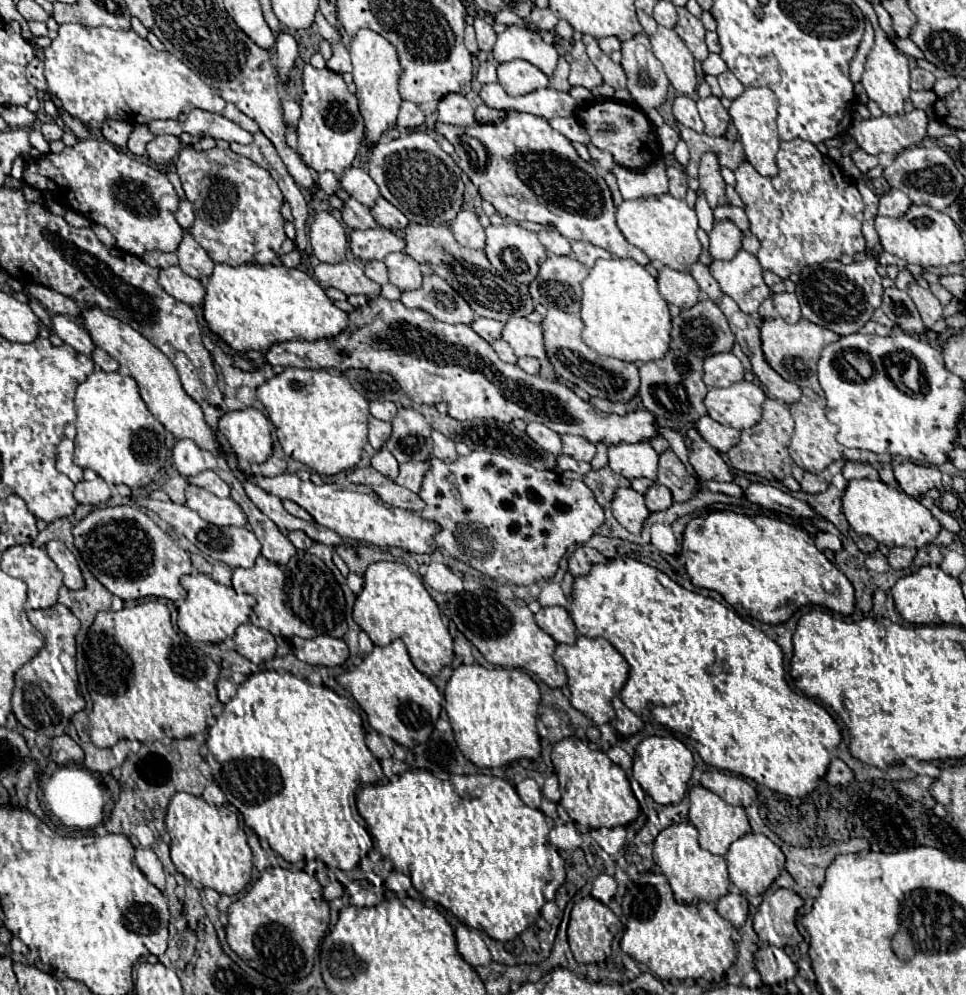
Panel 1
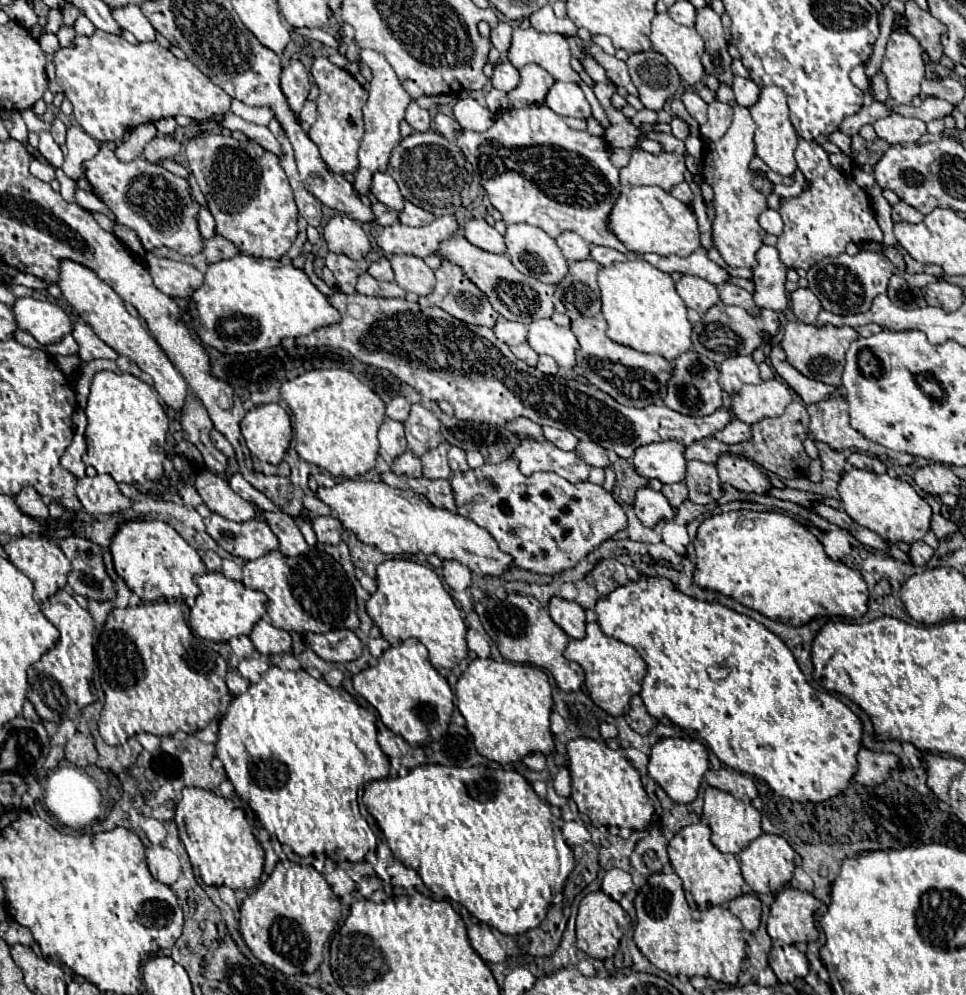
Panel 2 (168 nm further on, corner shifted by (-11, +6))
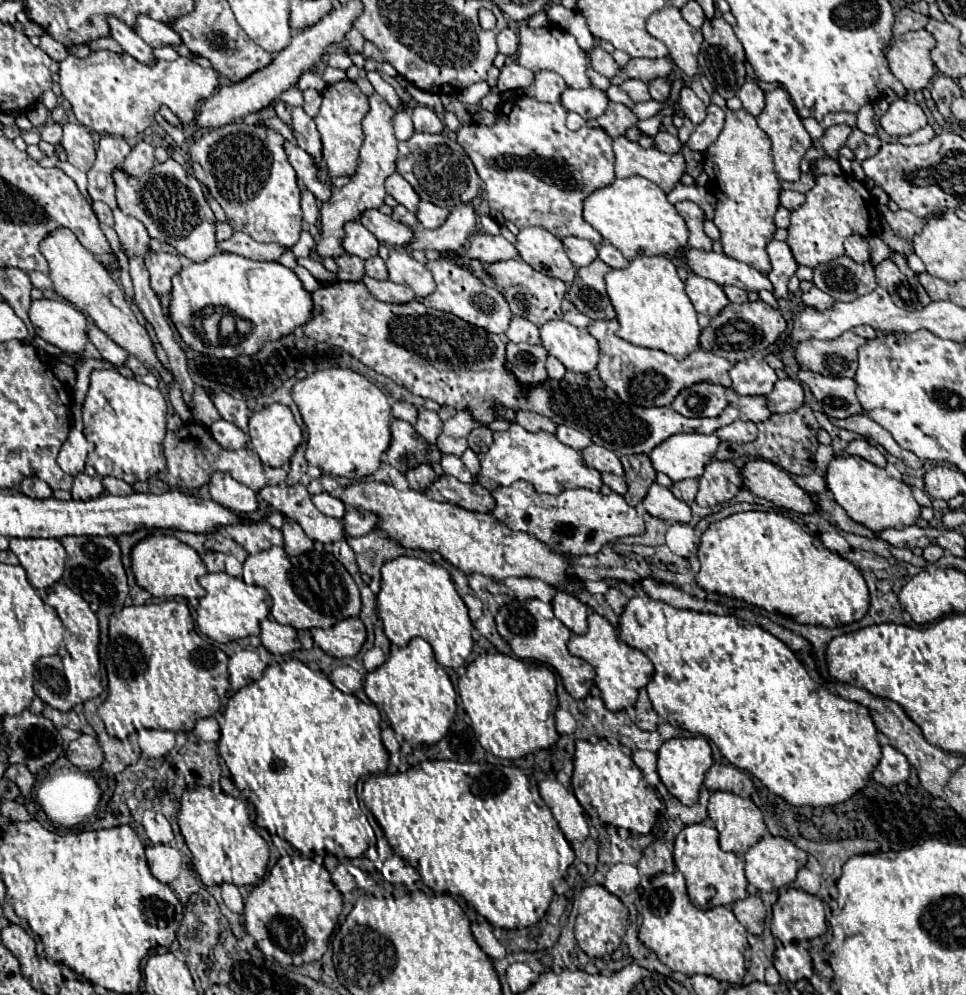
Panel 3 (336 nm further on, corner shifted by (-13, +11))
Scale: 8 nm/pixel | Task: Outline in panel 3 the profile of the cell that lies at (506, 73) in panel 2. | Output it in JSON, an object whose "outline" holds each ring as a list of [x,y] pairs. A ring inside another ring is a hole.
{"outline":[[[508,60],[504,64],[504,68],[500,70],[500,78],[498,78],[498,90],[506,92],[506,90],[516,90],[516,88],[526,88],[534,82],[534,72],[528,68],[522,68],[516,60]]]}

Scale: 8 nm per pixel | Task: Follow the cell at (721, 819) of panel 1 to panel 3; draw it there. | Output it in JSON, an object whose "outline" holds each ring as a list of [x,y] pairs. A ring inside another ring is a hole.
{"outline":[[[712,792],[708,816],[720,834],[724,852],[744,854],[766,834],[760,808],[750,798],[740,798],[732,792]]]}

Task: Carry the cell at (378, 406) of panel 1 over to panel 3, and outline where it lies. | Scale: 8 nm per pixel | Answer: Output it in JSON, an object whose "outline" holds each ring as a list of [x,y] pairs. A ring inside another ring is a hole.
{"outline":[[[400,400],[400,402],[394,402],[394,404],[392,404],[392,416],[398,418],[398,420],[406,420],[406,422],[410,422],[410,424],[416,424],[418,410],[416,410],[412,404]]]}

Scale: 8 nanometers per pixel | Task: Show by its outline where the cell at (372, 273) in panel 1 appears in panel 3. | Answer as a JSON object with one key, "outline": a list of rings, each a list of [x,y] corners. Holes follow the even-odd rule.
{"outline":[[[380,256],[364,260],[364,270],[366,270],[366,276],[370,276],[370,278],[376,278],[376,280],[386,280],[388,278],[386,264]]]}

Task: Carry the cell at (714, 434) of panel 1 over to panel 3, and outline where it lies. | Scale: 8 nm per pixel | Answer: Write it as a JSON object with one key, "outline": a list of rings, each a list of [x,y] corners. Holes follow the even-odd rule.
{"outline":[[[732,422],[728,426],[722,426],[716,430],[716,436],[724,442],[736,442],[736,444],[746,444],[756,440],[758,436],[758,428],[754,422]]]}

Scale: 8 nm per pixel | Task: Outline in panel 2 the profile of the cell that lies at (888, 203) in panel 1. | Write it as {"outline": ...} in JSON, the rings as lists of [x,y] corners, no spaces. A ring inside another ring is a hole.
{"outline":[[[898,201],[894,207],[892,207],[892,221],[896,223],[896,221],[908,221],[908,223],[918,223],[918,221],[922,221],[922,213],[916,209],[916,207],[912,207],[912,205],[908,205],[908,203],[904,203],[904,201]]]}

